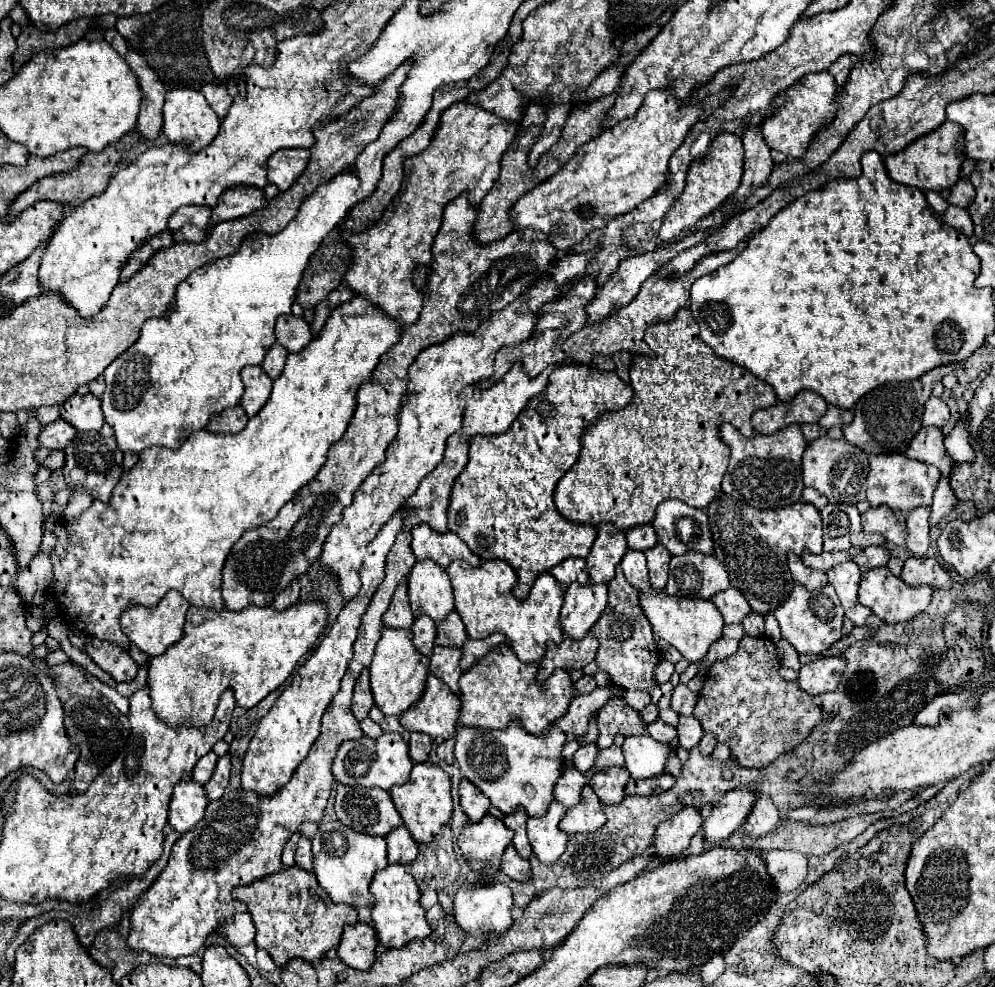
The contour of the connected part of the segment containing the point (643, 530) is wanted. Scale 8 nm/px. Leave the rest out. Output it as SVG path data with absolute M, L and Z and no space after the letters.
M640 524L640 526L630 528L626 532L626 540L628 540L628 546L632 550L642 550L644 552L658 542L658 536L656 536L652 524Z

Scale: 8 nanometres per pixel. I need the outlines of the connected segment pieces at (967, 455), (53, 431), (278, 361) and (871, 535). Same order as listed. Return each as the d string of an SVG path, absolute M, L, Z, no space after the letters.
M958 422L954 426L954 430L944 438L944 448L946 448L948 456L952 456L954 462L972 460L974 452L972 452L972 446L968 442L968 432L964 428L964 422Z
M56 420L42 428L38 442L42 448L48 448L48 450L64 450L76 434L78 430L72 424L68 424L66 420Z
M278 342L266 352L266 358L262 362L262 368L268 372L270 378L278 378L282 374L282 368L286 364L288 358L288 350L284 346L280 346Z
M856 532L856 534L852 534L852 544L854 546L860 546L860 548L880 546L884 542L886 542L884 536L880 536L878 532Z

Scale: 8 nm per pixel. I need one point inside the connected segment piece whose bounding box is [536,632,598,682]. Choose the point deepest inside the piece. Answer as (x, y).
(571, 654)

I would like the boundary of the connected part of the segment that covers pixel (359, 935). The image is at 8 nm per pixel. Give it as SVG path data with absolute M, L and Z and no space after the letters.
M356 922L354 926L344 926L342 940L338 944L338 958L356 970L370 970L376 960L376 934L366 922Z

